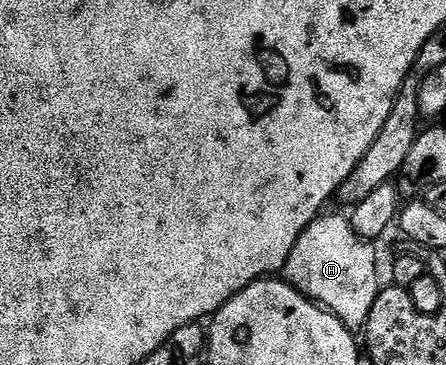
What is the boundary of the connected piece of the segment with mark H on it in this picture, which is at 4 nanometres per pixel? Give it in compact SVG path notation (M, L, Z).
M328 214L317 216L303 231L280 275L286 283L338 316L349 331L358 333L363 330L370 309L382 290L375 246L353 231L347 216Z

